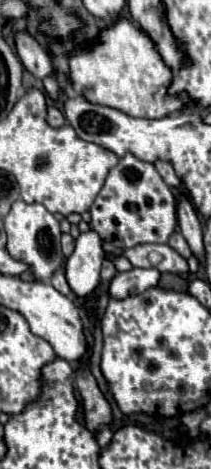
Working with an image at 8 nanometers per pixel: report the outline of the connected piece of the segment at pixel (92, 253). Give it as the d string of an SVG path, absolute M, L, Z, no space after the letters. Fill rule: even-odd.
M95 230L81 232L75 240L75 250L65 262L65 276L71 290L79 296L91 296L99 284L99 270L105 258L103 240Z

